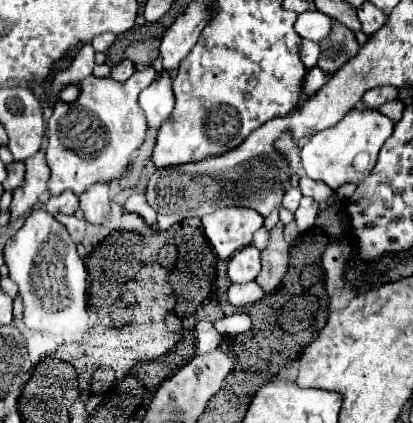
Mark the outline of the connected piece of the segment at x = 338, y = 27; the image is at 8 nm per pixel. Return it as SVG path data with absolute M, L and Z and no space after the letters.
M340 22L332 24L332 30L328 38L320 40L320 58L318 66L326 72L336 72L340 66L344 66L352 56L358 52L356 36L350 28L346 28Z

